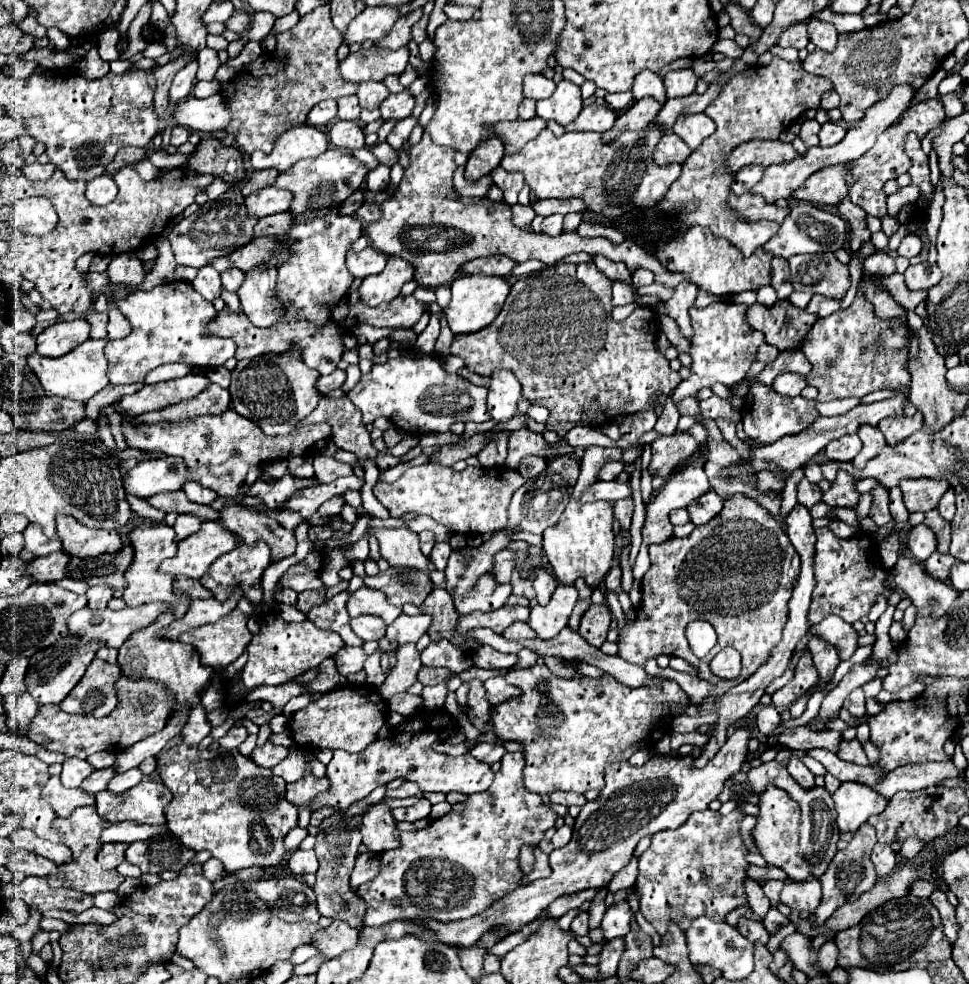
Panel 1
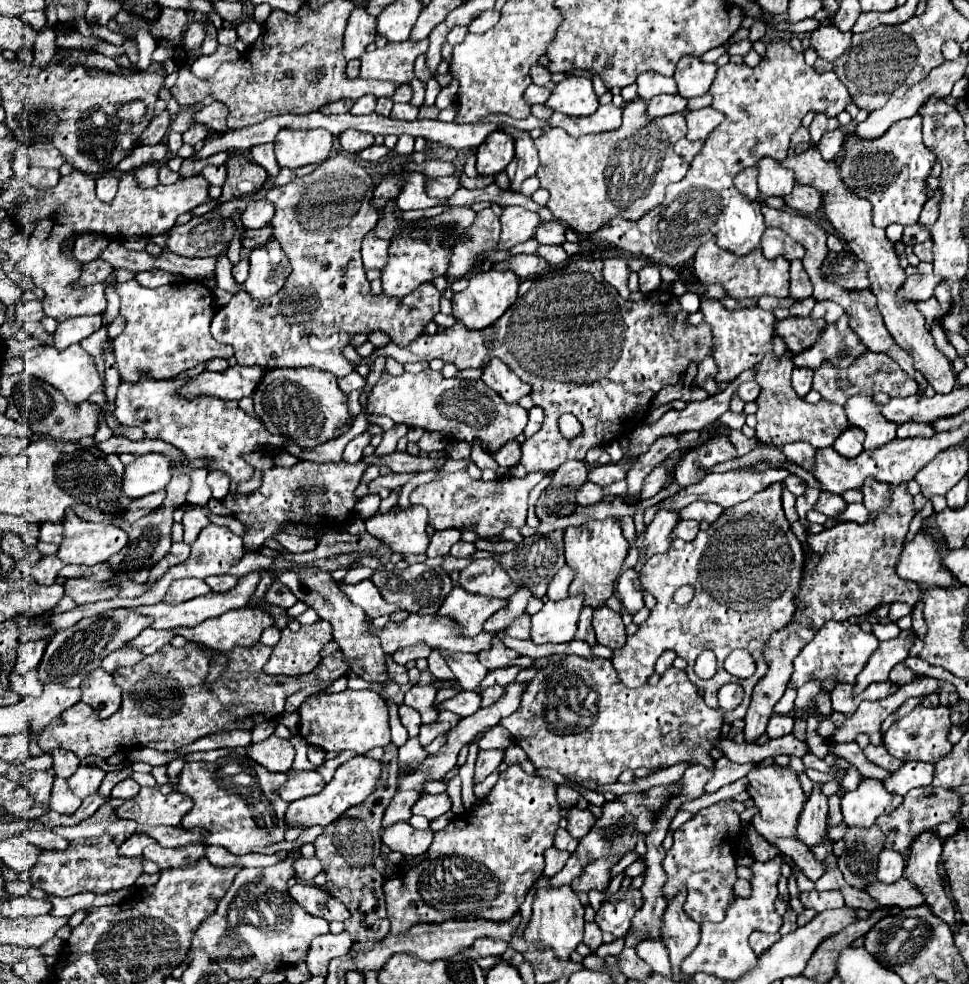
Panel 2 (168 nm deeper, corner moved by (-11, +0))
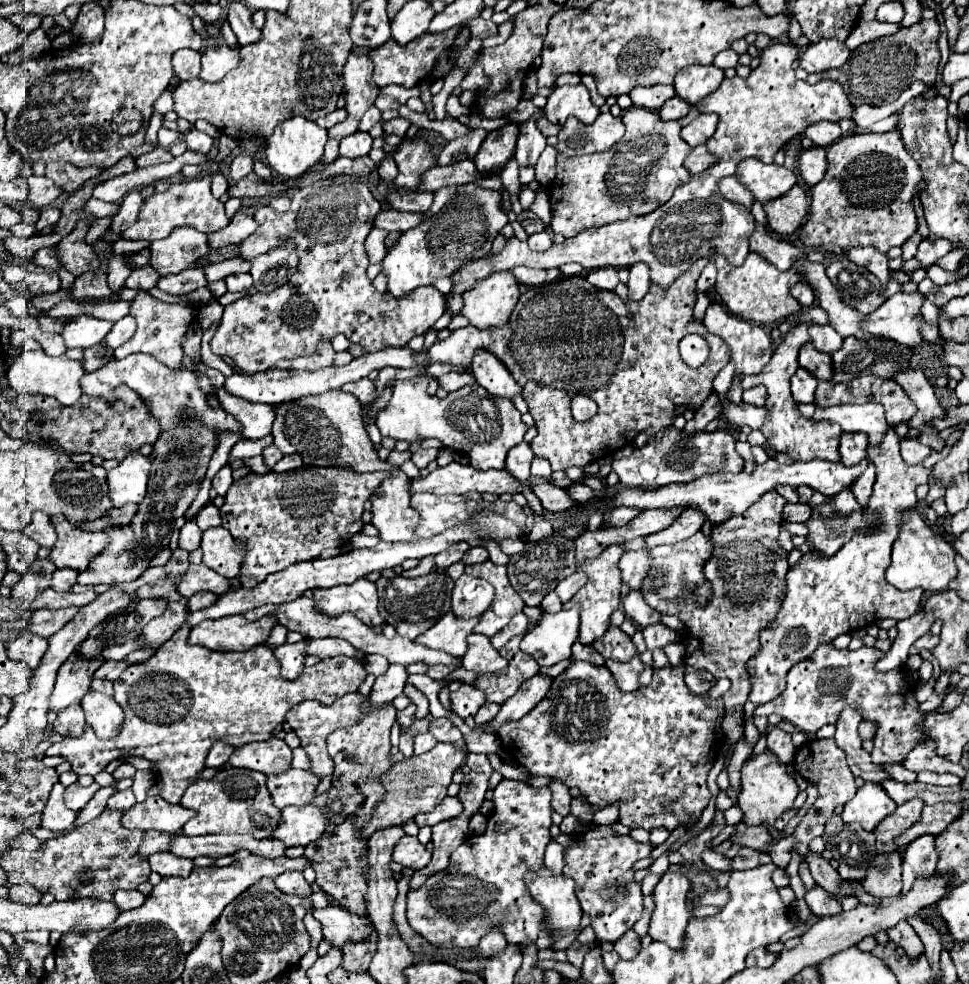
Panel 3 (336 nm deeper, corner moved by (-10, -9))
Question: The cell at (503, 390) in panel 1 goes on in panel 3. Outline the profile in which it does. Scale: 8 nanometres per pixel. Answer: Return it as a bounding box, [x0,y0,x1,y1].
[471,350,521,400]

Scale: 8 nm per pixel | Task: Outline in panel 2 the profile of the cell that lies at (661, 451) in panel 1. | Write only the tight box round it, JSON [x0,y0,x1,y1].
[638,463,670,501]

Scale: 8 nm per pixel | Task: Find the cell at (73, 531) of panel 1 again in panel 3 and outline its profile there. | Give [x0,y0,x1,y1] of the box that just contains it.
[49,516,107,572]

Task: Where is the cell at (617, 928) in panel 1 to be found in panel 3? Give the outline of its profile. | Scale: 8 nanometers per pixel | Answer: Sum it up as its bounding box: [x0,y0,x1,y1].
[563,826,651,942]

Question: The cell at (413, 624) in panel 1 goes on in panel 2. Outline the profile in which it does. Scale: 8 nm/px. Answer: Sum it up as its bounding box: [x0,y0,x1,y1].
[392,645,430,665]

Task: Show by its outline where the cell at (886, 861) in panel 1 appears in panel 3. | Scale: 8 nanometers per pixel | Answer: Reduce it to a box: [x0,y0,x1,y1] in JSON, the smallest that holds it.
[861,852,901,898]

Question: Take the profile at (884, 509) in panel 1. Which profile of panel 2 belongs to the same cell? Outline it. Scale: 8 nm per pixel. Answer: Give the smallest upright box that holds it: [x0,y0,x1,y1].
[860,479,890,511]

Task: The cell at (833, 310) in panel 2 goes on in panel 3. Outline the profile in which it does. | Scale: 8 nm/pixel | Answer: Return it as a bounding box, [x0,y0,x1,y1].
[811,324,843,354]

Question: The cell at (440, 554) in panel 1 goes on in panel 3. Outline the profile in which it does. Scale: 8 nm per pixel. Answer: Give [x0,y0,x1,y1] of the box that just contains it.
[463,546,487,564]

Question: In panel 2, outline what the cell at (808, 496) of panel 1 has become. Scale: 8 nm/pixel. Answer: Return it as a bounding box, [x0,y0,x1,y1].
[784,475,806,497]

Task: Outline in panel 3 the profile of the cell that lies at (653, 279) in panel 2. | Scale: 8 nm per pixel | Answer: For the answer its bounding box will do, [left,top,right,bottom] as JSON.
[629,262,651,300]

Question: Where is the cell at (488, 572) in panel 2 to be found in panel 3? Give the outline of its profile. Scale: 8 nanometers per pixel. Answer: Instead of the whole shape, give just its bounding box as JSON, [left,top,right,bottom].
[451,574,495,618]

